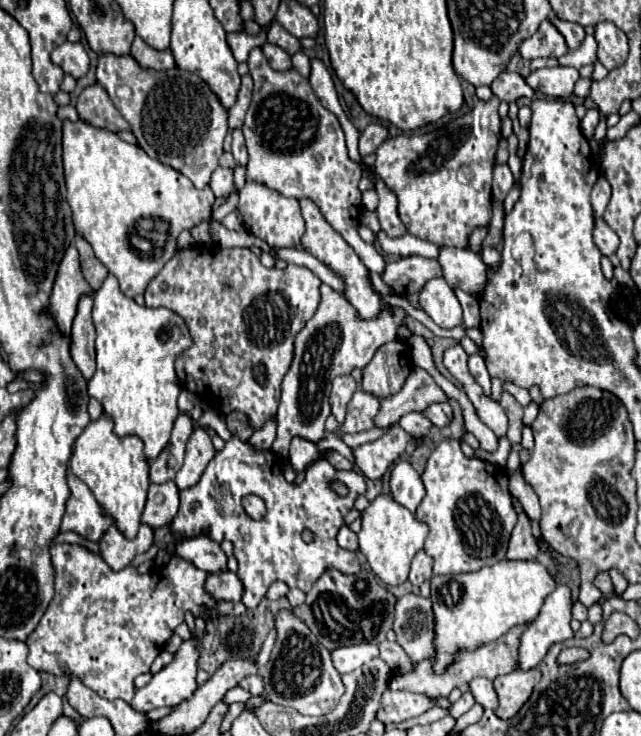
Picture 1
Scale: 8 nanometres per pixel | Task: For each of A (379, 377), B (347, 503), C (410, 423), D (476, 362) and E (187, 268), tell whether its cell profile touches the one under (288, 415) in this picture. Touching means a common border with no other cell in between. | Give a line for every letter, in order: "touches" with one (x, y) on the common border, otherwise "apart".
A: touches (376, 350)
B: touches (276, 455)
C: apart
D: apart
E: touches (293, 350)

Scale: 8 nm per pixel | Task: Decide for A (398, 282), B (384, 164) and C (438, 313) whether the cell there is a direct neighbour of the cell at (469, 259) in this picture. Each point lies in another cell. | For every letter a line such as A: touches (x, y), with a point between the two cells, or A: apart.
A: touches (441, 266)
B: touches (453, 246)
C: touches (447, 283)

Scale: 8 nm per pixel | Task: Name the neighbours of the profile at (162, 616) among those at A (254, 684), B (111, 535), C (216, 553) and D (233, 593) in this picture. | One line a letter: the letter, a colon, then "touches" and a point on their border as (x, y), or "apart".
A: apart
B: touches (111, 568)
C: touches (192, 562)
D: touches (207, 589)

